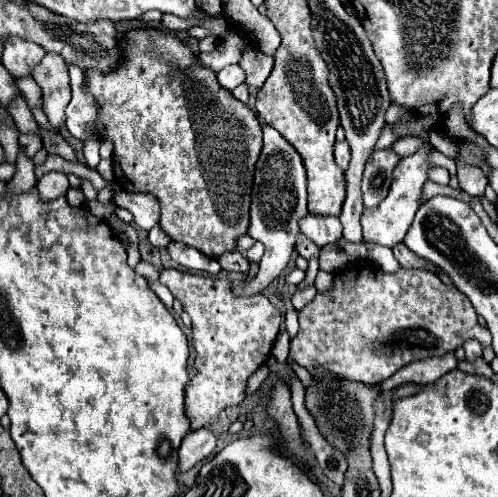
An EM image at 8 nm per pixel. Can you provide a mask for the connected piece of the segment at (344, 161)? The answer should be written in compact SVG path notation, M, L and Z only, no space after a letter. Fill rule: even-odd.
M338 140L336 144L334 144L334 158L336 158L336 164L342 168L342 170L346 170L348 168L348 162L350 162L350 146L348 146L348 142L346 140Z

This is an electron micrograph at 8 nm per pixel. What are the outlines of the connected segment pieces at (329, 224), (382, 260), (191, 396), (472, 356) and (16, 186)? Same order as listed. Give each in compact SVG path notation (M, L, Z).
M308 214L300 224L300 232L310 238L318 248L324 248L342 238L342 224L336 216Z
M368 244L368 248L370 248L368 260L374 262L380 270L390 272L390 274L394 274L394 272L400 270L400 264L398 264L398 260L394 258L392 248L388 248L388 246L378 246L378 244Z
M174 268L160 270L160 284L166 284L174 298L184 304L194 324L196 374L186 388L186 414L190 426L202 428L218 418L218 412L228 406L238 406L244 400L246 380L270 356L272 344L280 328L280 312L264 294L238 298L232 294L230 280L188 274Z
M468 340L466 346L462 346L466 352L466 362L474 362L476 358L482 356L482 346L476 340Z
M18 154L18 160L16 160L16 172L14 176L10 178L10 182L6 182L6 188L10 192L16 192L16 194L22 194L22 192L28 192L36 186L36 176L34 176L34 164L30 158L26 158L26 154Z

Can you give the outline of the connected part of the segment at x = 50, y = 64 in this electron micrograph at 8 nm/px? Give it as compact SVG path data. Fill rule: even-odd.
M48 52L44 60L38 64L38 68L34 68L34 80L44 92L44 114L48 116L52 126L62 128L66 124L64 108L70 100L68 64L62 60L62 56Z

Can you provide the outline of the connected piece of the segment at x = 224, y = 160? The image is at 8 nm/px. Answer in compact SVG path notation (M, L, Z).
M132 28L122 34L120 48L122 48L122 62L118 64L118 68L114 68L112 72L106 72L106 74L98 72L96 68L90 68L90 72L86 74L86 92L90 92L94 96L98 108L100 108L98 120L96 120L96 136L100 140L110 140L114 144L112 162L114 162L114 176L116 176L118 184L126 192L144 192L144 194L152 194L158 200L158 204L160 204L160 222L158 224L172 240L184 242L212 258L218 258L220 254L224 254L228 250L234 250L236 236L242 236L248 230L248 220L250 220L248 210L250 210L254 164L262 150L262 130L256 120L256 114L246 104L236 100L226 88L222 88L216 80L214 70L202 66L198 62L198 56L192 54L192 50L186 44L182 44L172 32L166 32L160 28Z

